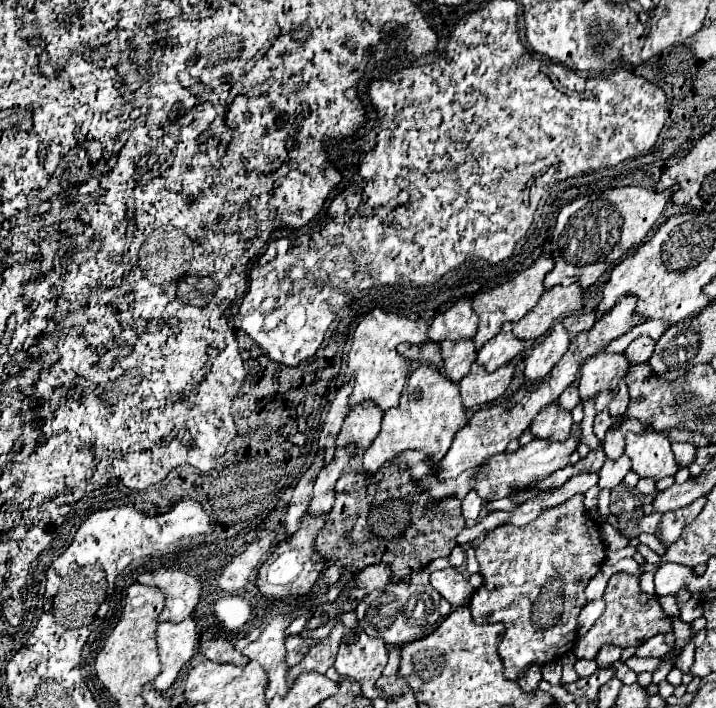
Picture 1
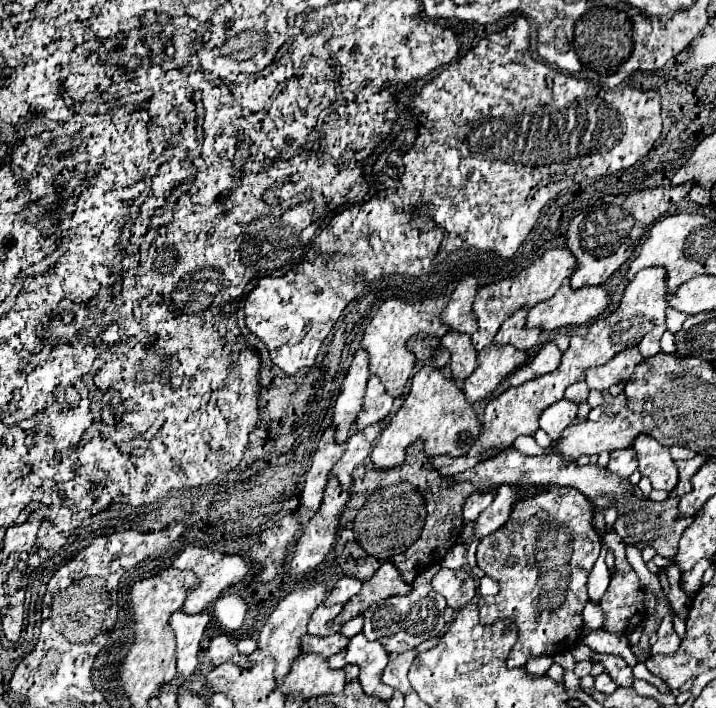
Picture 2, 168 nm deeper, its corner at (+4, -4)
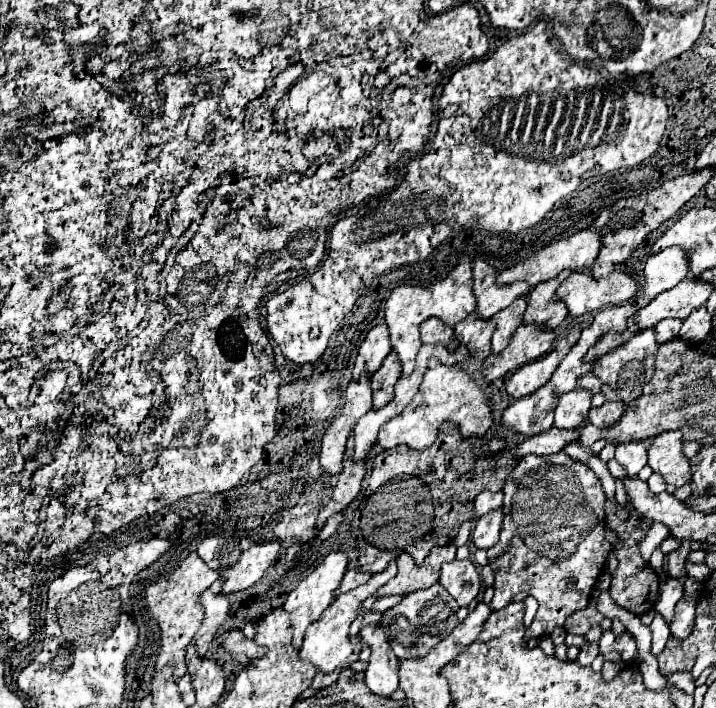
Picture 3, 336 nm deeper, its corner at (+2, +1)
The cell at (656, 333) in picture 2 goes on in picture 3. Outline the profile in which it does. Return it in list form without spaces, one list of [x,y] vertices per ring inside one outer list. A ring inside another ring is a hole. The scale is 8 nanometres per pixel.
[[[666,318],[664,322],[658,322],[656,324],[656,334],[658,334],[656,338],[658,338],[658,342],[660,344],[670,342],[672,338],[678,336],[680,328],[682,328],[682,320],[680,318]]]

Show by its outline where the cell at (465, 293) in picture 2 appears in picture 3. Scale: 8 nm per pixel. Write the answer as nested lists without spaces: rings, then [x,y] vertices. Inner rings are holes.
[[[482,258],[474,260],[474,294],[478,300],[476,312],[482,318],[492,318],[496,312],[510,306],[516,298],[528,296],[534,288],[528,282],[514,282],[508,286],[498,286],[496,276],[498,272],[488,262],[484,262]]]

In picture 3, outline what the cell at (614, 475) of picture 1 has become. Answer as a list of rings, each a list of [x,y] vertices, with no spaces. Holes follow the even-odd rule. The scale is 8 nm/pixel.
[[[648,442],[618,444],[616,460],[628,470],[630,476],[636,476],[646,466],[646,448],[648,448]]]

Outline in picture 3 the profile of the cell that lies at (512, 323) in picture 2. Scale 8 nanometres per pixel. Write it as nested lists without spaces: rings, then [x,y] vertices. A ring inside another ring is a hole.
[[[564,270],[556,278],[536,284],[532,294],[528,296],[528,310],[524,314],[524,324],[536,322],[536,324],[546,324],[546,328],[556,328],[568,316],[568,308],[556,296],[556,290],[570,274],[572,270]]]

